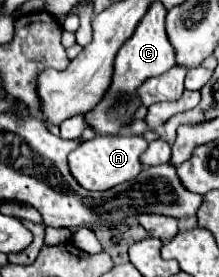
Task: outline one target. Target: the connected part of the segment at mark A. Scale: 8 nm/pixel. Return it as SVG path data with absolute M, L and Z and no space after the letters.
M97 135L91 141L81 143L75 151L69 153L69 171L83 189L87 189L87 191L107 191L107 189L113 189L115 185L131 181L139 175L139 171L141 171L139 157L145 149L147 149L147 141L143 137Z

